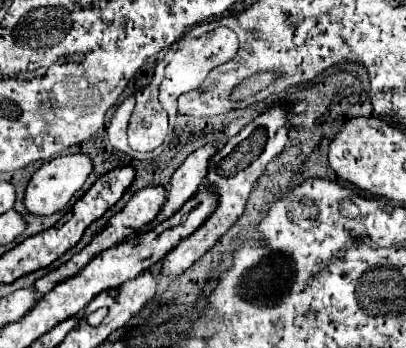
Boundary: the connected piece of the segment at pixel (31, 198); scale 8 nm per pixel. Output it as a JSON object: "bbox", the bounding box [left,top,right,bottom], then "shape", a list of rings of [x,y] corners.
{"bbox":[24,154,92,216],"shape":[[[72,154],[72,156],[60,156],[50,162],[46,162],[42,168],[34,172],[34,176],[28,182],[26,196],[24,196],[24,206],[30,214],[34,216],[50,216],[58,210],[62,210],[68,200],[82,188],[86,182],[88,174],[92,172],[92,162],[84,154]]]}

